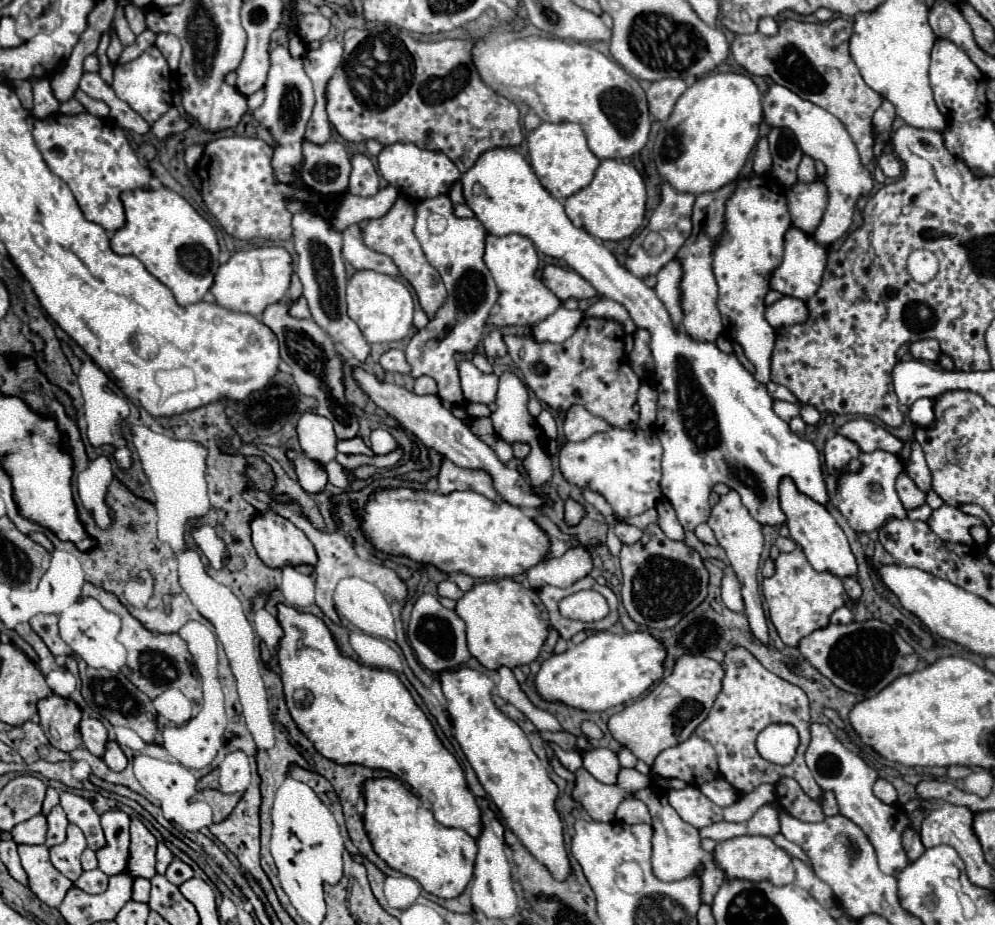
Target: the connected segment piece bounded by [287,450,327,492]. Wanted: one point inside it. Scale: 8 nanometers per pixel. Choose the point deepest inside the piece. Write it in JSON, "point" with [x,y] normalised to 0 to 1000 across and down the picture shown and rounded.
{"point":[314,516]}

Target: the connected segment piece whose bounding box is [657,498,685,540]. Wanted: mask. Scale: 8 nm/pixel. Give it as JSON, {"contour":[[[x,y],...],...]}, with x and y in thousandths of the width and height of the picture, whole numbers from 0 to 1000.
{"contour":[[[668,538],[662,541],[662,545],[660,545],[660,556],[662,556],[660,566],[662,566],[662,571],[668,575],[668,579],[672,579],[674,584],[686,584],[688,575],[686,575],[684,566],[682,566],[682,562],[680,562],[680,558],[678,558],[678,551],[674,549],[674,545],[672,545]]]}

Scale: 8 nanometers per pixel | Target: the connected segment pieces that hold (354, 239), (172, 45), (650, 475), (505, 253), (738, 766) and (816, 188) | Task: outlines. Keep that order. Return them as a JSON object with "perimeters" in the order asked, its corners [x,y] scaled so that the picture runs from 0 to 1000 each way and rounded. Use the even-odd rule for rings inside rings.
{"perimeters":[[[[359,242],[351,244],[345,251],[345,277],[359,292],[377,292],[377,294],[383,294],[383,296],[389,296],[389,298],[395,298],[395,301],[401,298],[401,292],[391,277],[381,275],[381,272],[369,268],[365,264],[363,249],[361,249]]],[[[158,37],[156,50],[162,54],[162,58],[166,61],[170,74],[176,78],[178,71],[180,71],[180,63],[182,63],[182,45],[178,43],[178,39],[174,39],[174,37]]],[[[614,463],[588,478],[568,478],[562,486],[566,517],[582,528],[602,532],[624,560],[646,556],[664,538],[664,493],[666,484],[656,465]]],[[[510,253],[510,255],[489,255],[487,259],[487,285],[493,292],[499,311],[504,316],[504,322],[499,324],[499,331],[493,333],[491,348],[499,355],[506,352],[538,352],[540,348],[548,346],[554,342],[562,331],[564,324],[548,311],[548,307],[540,301],[540,290],[542,290],[542,279],[538,272],[538,266],[532,257],[524,253]]],[[[739,698],[735,703],[729,705],[729,714],[727,714],[727,746],[723,748],[713,776],[701,787],[701,796],[715,802],[715,806],[721,813],[723,819],[723,835],[725,839],[741,854],[745,856],[755,856],[759,854],[763,848],[771,845],[771,848],[779,848],[783,841],[787,839],[795,839],[803,845],[803,850],[809,854],[811,861],[815,861],[817,865],[823,867],[825,863],[825,852],[821,850],[821,845],[817,843],[811,826],[809,826],[809,811],[813,806],[813,757],[811,750],[779,731],[777,726],[773,726],[771,722],[765,720],[765,716],[747,698]],[[777,781],[787,781],[787,783],[797,783],[803,789],[805,796],[805,819],[799,819],[793,828],[779,828],[767,819],[763,819],[761,811],[759,811],[759,798],[761,794],[777,783]]],[[[827,195],[819,197],[801,197],[791,205],[791,221],[797,244],[809,253],[817,253],[823,244],[829,223],[831,223],[831,201]]]]}

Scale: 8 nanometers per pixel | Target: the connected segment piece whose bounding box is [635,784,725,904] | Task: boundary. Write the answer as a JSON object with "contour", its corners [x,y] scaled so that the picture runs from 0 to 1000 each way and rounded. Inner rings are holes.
{"contour":[[[658,848],[640,856],[638,863],[642,863],[644,867],[650,869],[654,884],[656,884],[656,895],[658,895],[658,902],[656,902],[656,945],[666,954],[678,954],[678,951],[686,951],[686,949],[696,947],[701,943],[701,938],[707,936],[707,943],[703,947],[703,951],[705,951],[705,973],[709,977],[717,977],[721,962],[729,954],[729,945],[727,945],[727,941],[723,941],[719,936],[717,923],[709,921],[705,917],[705,912],[703,912],[705,904],[703,904],[701,895],[696,895],[694,891],[690,891],[682,884],[682,880],[676,876],[676,871],[670,865],[670,856],[666,856]],[[666,861],[668,861],[668,867],[666,867]]]}

